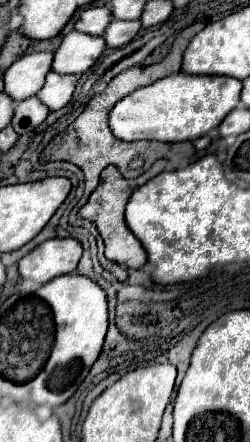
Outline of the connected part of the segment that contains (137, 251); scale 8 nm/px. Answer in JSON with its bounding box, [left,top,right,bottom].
[78,158,168,270]

